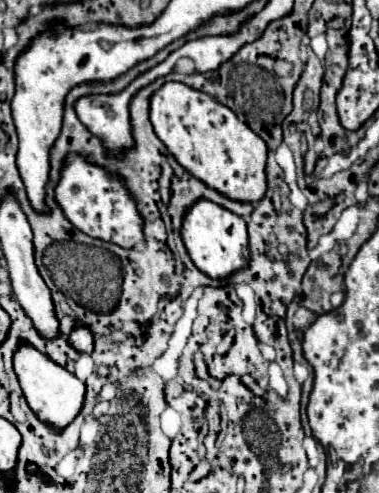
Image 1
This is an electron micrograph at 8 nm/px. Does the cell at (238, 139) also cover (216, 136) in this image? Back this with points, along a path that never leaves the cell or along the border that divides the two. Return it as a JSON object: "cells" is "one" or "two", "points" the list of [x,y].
{"cells":"one","points":[[227,136]]}

